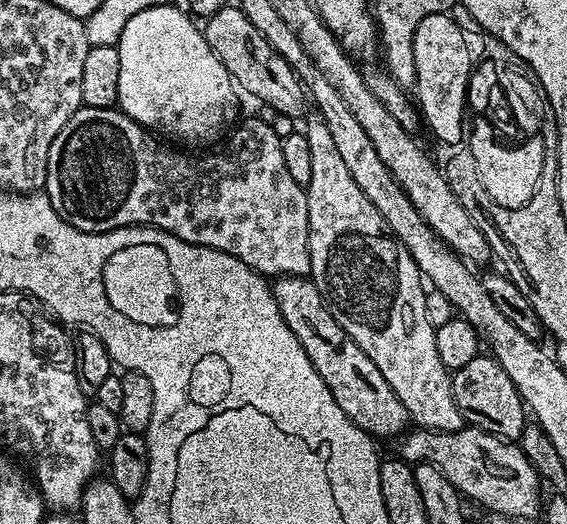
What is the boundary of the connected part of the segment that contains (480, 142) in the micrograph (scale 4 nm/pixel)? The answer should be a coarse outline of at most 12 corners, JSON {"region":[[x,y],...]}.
{"region":[[487,118],[467,136],[473,165],[491,200],[507,209],[539,188],[543,140],[509,148]]}

